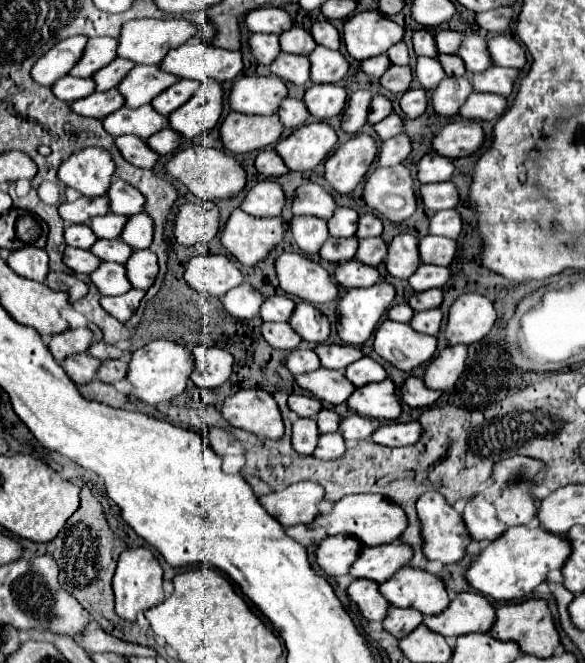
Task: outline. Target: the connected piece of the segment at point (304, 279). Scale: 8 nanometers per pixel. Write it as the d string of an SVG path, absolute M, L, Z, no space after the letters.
M283 253L275 263L279 287L301 301L321 305L331 303L339 295L335 277L319 263L301 253Z

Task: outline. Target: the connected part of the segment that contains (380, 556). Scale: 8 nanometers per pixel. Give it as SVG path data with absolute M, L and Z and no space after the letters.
M399 539L383 547L363 547L359 559L351 567L351 575L385 583L395 571L407 567L411 559L413 549L407 547L407 543L399 543Z

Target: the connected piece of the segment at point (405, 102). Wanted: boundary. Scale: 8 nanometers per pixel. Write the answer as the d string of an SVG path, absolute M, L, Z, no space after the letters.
M409 89L403 97L401 97L401 109L403 109L403 113L407 115L407 117L419 117L419 115L423 115L425 113L425 109L427 109L427 91L425 89Z

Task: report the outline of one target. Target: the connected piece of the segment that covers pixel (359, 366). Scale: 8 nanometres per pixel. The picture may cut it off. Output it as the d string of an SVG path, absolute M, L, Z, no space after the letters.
M361 357L359 361L351 363L345 369L345 375L355 387L363 387L365 383L387 379L387 371L377 361L373 361L371 357Z

